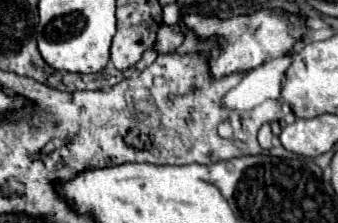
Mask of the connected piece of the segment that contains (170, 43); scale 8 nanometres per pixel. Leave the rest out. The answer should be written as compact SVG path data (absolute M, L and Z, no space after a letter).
M176 24L176 26L160 26L158 30L158 38L154 42L154 50L158 54L162 52L174 52L180 44L182 44L182 28Z

